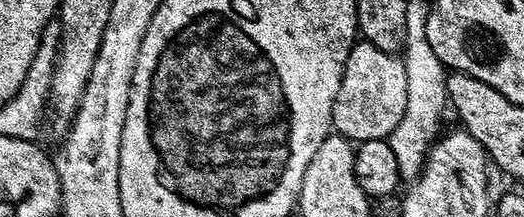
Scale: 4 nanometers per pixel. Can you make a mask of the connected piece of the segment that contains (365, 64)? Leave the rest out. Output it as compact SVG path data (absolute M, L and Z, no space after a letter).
M360 40L349 51L343 78L337 87L331 116L332 130L352 143L369 139L387 139L405 115L406 69L402 56L378 50Z

